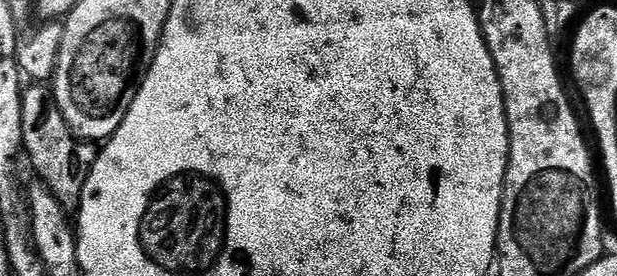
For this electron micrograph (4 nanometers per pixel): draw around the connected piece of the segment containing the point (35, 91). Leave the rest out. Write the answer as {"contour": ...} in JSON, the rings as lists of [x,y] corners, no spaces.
{"contour":[[[33,83],[22,92],[23,99],[23,150],[24,156],[29,157],[29,161],[33,164],[33,169],[38,173],[40,184],[46,185],[51,191],[51,195],[55,195],[55,199],[59,199],[61,206],[66,211],[76,210],[81,203],[83,195],[83,187],[87,183],[87,179],[93,170],[93,164],[97,161],[99,152],[98,146],[92,141],[86,141],[77,136],[73,132],[72,127],[67,123],[67,119],[63,119],[63,111],[59,111],[59,103],[57,96],[53,94],[52,88],[45,83]]]}

